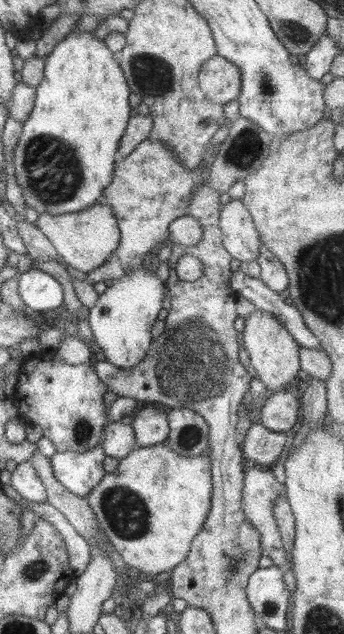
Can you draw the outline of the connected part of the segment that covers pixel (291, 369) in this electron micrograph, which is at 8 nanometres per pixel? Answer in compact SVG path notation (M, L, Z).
M255 309L245 319L244 331L241 334L241 346L247 350L251 366L257 371L256 378L260 378L268 391L284 390L288 382L293 381L300 372L300 344L294 336L269 311Z

